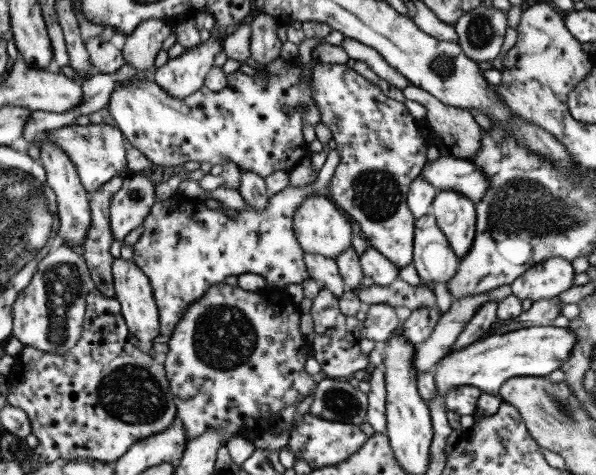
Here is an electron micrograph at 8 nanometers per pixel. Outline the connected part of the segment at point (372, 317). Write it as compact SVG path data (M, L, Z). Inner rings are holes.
M385 303L369 306L365 319L360 323L359 337L367 340L385 340L397 326L397 314Z

